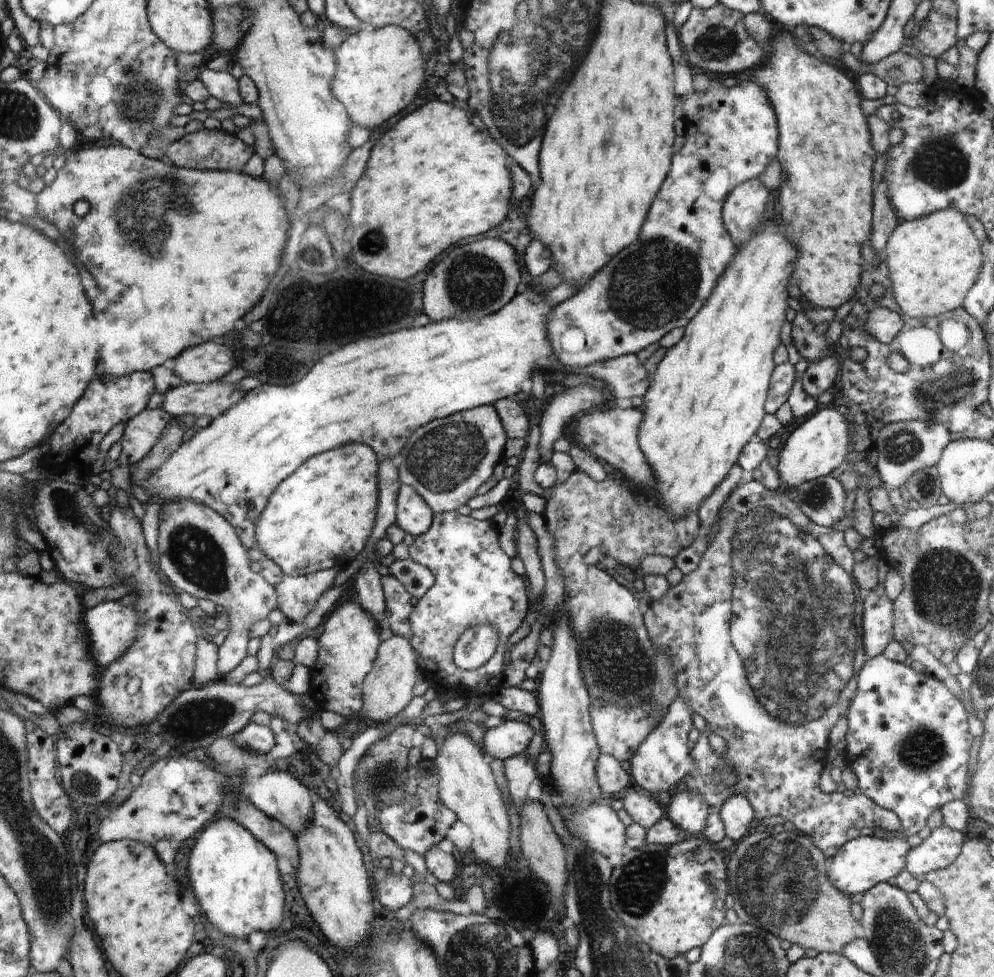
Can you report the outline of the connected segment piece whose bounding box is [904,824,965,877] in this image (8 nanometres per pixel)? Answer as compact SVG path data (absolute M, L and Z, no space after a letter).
M944 824L932 829L922 843L911 847L904 870L917 877L950 867L962 854L964 835Z

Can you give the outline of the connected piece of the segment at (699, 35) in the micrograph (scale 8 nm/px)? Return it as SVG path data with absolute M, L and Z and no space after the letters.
M719 2L707 9L694 7L677 33L685 60L698 76L703 73L738 76L745 70L760 68L764 64L764 49L748 32L744 14Z

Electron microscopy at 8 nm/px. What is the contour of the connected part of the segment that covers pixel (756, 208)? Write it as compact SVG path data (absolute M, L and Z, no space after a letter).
M758 177L740 183L723 204L723 223L735 246L743 245L759 227L766 210L768 190Z

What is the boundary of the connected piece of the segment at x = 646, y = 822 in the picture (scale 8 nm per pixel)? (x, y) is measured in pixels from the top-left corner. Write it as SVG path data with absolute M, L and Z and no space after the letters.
M627 789L623 797L623 808L630 814L633 822L639 824L646 832L655 826L659 820L666 818L665 808L658 799L651 795L638 794L633 789Z

